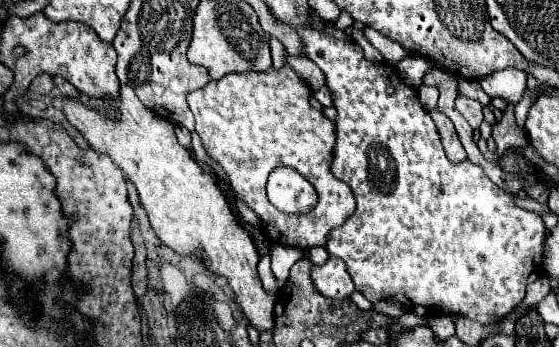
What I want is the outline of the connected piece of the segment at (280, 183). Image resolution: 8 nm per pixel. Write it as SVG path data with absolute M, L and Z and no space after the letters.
M279 167L269 175L267 197L279 211L288 214L307 213L318 200L313 185L289 167Z

